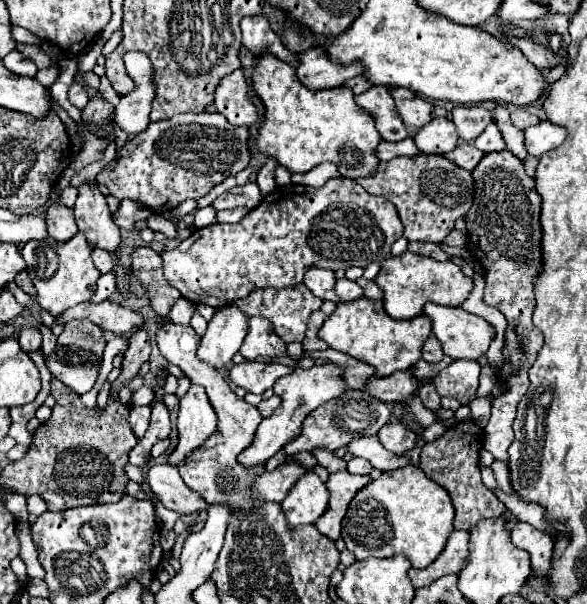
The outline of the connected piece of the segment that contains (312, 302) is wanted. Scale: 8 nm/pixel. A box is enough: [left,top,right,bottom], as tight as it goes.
[235,283,323,343]

